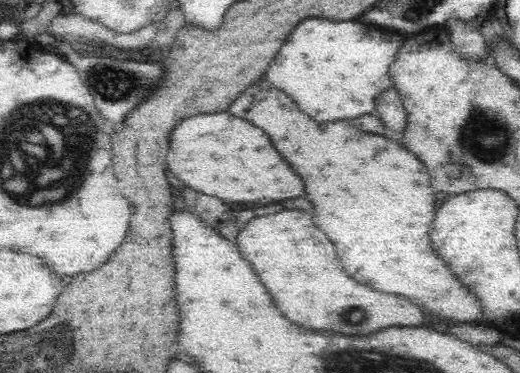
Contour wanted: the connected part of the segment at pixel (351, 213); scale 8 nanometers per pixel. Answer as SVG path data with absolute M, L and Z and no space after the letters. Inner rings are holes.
M258 81L248 87L244 93L238 95L228 111L232 115L252 121L256 127L262 127L262 131L266 131L274 141L274 147L278 147L278 153L298 171L298 175L302 175L308 201L312 201L312 205L316 207L314 221L318 223L318 229L322 229L324 235L328 235L328 239L334 243L336 255L342 261L344 271L352 279L370 285L372 289L382 293L408 297L416 305L422 303L428 311L434 311L444 319L454 319L462 323L484 321L482 307L476 295L460 285L448 265L432 249L428 231L432 229L436 213L436 197L434 189L430 187L430 175L416 155L400 147L396 141L390 141L382 135L358 131L346 121L320 125L318 121L302 113L286 93L274 89L270 81Z

